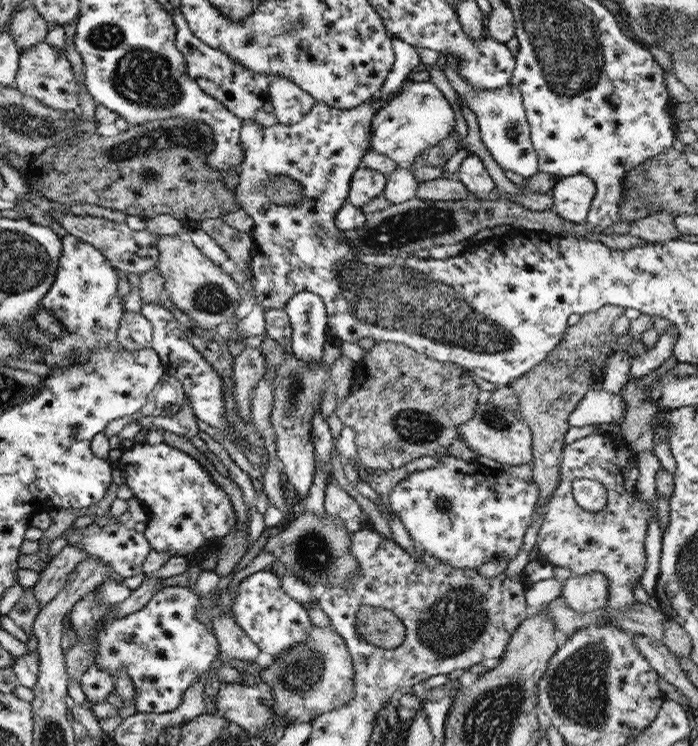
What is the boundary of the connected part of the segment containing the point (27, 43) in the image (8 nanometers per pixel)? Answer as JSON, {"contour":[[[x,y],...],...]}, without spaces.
{"contour":[[[30,4],[17,11],[9,23],[9,32],[19,54],[22,55],[28,48],[42,43],[48,35],[49,27],[46,20],[38,14],[36,8]]]}

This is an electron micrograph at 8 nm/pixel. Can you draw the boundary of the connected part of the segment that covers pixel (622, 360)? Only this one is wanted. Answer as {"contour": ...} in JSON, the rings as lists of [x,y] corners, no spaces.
{"contour":[[[618,350],[610,358],[606,358],[601,388],[620,394],[621,389],[636,373],[631,365],[632,357],[627,351]]]}

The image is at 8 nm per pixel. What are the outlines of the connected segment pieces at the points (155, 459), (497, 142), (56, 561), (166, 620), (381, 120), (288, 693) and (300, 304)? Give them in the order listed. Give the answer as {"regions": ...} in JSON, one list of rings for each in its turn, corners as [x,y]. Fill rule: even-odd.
{"regions":[[[[140,442],[135,443],[130,449],[122,449],[118,464],[126,471],[126,484],[133,496],[141,501],[148,512],[147,528],[143,534],[151,550],[170,553],[176,557],[203,557],[207,551],[219,544],[220,539],[230,534],[236,525],[236,511],[230,497],[189,453],[170,447],[166,443],[150,445]]],[[[447,63],[442,66],[442,71],[451,86],[464,97],[468,107],[476,114],[482,142],[503,171],[514,172],[524,178],[537,174],[539,172],[538,154],[531,141],[531,130],[525,116],[523,99],[519,90],[516,90],[516,86],[506,84],[496,90],[476,90],[457,74],[454,66]]],[[[67,545],[62,552],[53,556],[45,570],[41,572],[40,581],[33,587],[33,596],[36,597],[40,609],[54,600],[66,585],[76,565],[87,558],[86,552],[73,545]]],[[[180,586],[166,587],[150,599],[148,606],[132,615],[108,620],[106,613],[118,604],[98,604],[95,596],[97,588],[80,598],[68,614],[69,628],[75,629],[77,640],[88,639],[95,650],[95,662],[100,669],[115,675],[117,671],[127,673],[133,680],[136,690],[135,706],[137,712],[165,713],[174,710],[183,699],[186,690],[200,680],[204,672],[210,670],[219,654],[219,645],[213,632],[197,618],[201,598]]],[[[410,80],[398,94],[372,118],[372,138],[370,149],[388,156],[395,163],[395,170],[387,175],[387,184],[382,192],[392,205],[400,204],[416,197],[419,181],[415,176],[418,156],[425,154],[432,146],[452,136],[456,126],[456,112],[434,83]]],[[[312,623],[305,642],[294,644],[293,648],[276,656],[274,662],[256,677],[272,688],[274,702],[270,706],[276,712],[272,724],[276,722],[278,726],[288,728],[296,722],[311,723],[321,714],[352,701],[354,671],[350,652],[340,634],[333,628],[322,629]]],[[[306,290],[296,293],[284,305],[292,326],[291,348],[296,357],[314,365],[322,359],[328,314],[320,296]]]]}

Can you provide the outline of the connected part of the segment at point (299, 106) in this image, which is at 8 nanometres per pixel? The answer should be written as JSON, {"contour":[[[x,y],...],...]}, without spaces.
{"contour":[[[269,76],[268,92],[268,100],[273,105],[277,122],[285,125],[291,125],[302,120],[306,114],[309,114],[316,102],[308,92],[299,88],[296,83],[290,82],[284,76]]]}

